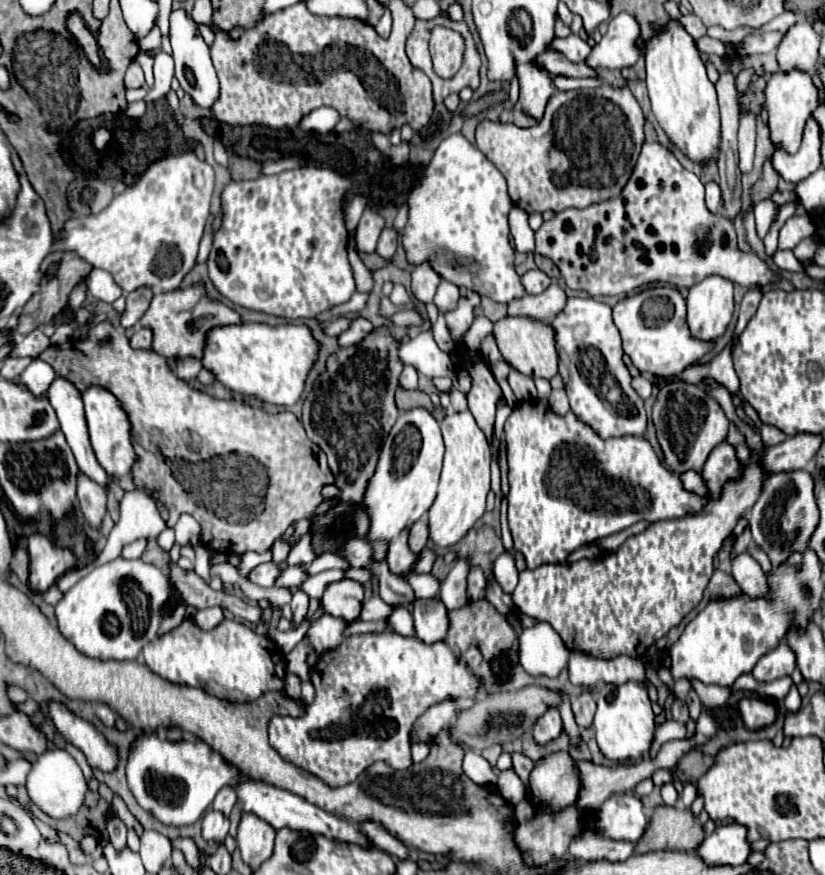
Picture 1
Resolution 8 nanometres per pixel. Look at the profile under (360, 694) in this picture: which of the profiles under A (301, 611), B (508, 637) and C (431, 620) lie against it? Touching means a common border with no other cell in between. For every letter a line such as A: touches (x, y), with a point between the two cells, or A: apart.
A: apart
B: touches (451, 647)
C: touches (430, 642)

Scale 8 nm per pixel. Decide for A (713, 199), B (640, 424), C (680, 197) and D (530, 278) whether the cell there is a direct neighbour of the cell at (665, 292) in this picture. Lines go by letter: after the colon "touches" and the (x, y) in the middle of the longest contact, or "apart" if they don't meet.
A: apart
B: touches (617, 329)
C: touches (649, 285)
D: apart

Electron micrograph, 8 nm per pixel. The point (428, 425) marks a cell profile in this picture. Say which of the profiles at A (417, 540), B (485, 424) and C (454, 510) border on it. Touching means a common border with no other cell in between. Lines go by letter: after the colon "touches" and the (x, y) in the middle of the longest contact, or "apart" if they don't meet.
A: touches (415, 521)
B: apart
C: touches (442, 464)

